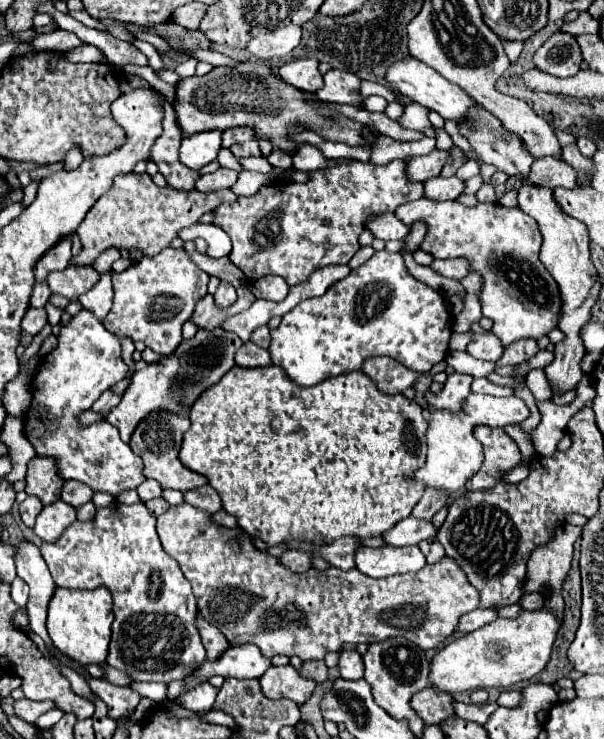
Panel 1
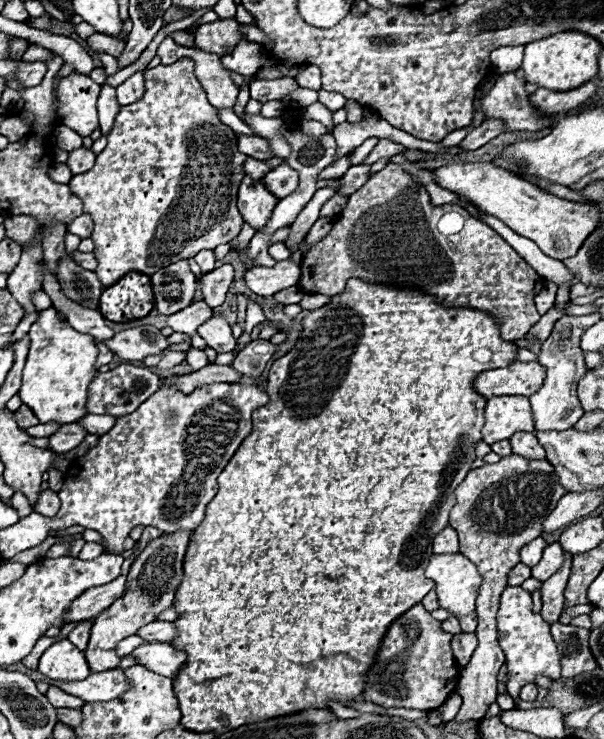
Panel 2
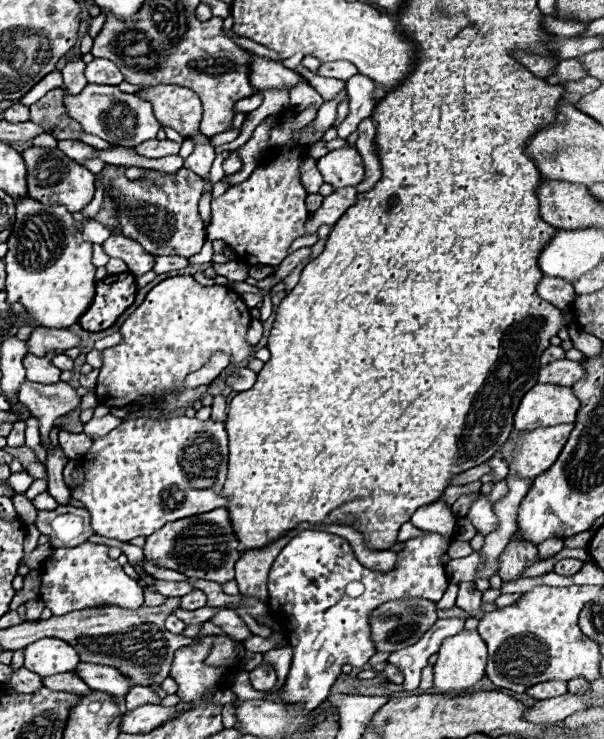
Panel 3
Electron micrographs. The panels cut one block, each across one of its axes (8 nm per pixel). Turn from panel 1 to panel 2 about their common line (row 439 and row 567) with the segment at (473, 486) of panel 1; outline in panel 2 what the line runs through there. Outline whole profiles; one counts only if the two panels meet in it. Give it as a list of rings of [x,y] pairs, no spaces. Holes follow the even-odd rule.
[[[516,454],[504,456],[496,464],[484,464],[468,472],[456,488],[456,506],[450,512],[450,526],[460,536],[460,552],[476,564],[482,584],[476,598],[478,646],[470,662],[460,672],[456,692],[462,696],[462,708],[456,720],[480,720],[488,706],[496,702],[498,672],[504,664],[504,654],[498,644],[496,612],[500,594],[508,586],[508,572],[520,562],[520,548],[532,542],[542,532],[542,522],[556,508],[566,490],[558,484],[554,466],[546,460],[524,460]]]

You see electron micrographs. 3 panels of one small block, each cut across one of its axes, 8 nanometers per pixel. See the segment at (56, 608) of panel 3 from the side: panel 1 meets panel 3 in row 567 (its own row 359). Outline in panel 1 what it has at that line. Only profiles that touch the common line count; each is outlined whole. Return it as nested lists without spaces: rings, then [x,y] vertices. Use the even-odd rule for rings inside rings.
[[[82,310],[78,316],[70,320],[66,328],[62,328],[58,336],[58,348],[48,356],[44,356],[40,368],[36,370],[32,380],[32,406],[24,418],[26,438],[34,444],[38,456],[52,456],[56,460],[58,474],[64,480],[72,478],[88,484],[94,492],[108,492],[112,496],[118,496],[126,490],[134,490],[146,480],[142,472],[144,462],[132,452],[128,444],[120,440],[118,430],[110,422],[94,422],[86,428],[80,428],[78,416],[82,410],[88,410],[104,390],[108,390],[118,380],[122,380],[126,376],[126,370],[128,366],[122,362],[118,338],[106,328],[102,328],[102,324],[88,310]]]

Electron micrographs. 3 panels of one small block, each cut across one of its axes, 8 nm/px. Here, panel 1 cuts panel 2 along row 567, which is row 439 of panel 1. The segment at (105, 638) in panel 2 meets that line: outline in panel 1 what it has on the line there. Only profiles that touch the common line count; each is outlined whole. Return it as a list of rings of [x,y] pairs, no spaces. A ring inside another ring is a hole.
[[[158,412],[158,414],[150,414],[150,418],[142,420],[132,434],[130,448],[134,450],[134,454],[138,454],[144,460],[146,478],[158,480],[162,484],[162,488],[174,488],[174,490],[186,492],[186,490],[194,490],[194,488],[200,488],[200,486],[208,484],[208,480],[202,474],[192,472],[178,458],[178,452],[180,452],[180,446],[182,446],[182,434],[188,428],[190,428],[188,418],[182,418],[178,414]]]

